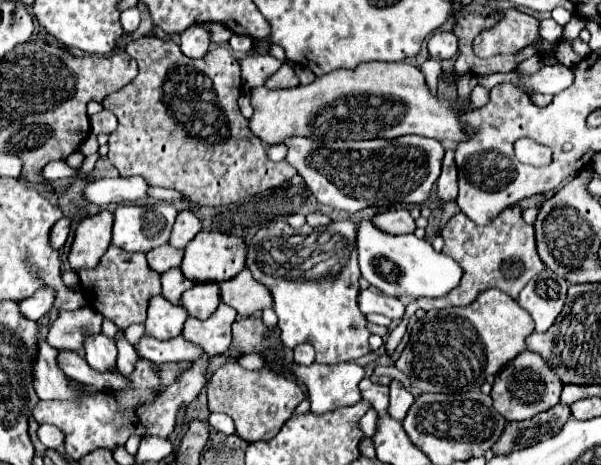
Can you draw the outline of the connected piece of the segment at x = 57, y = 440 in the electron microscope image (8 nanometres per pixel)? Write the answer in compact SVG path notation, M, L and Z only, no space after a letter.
M49 424L40 426L40 429L38 429L38 437L50 449L58 449L64 443L65 439L64 433L58 427Z

